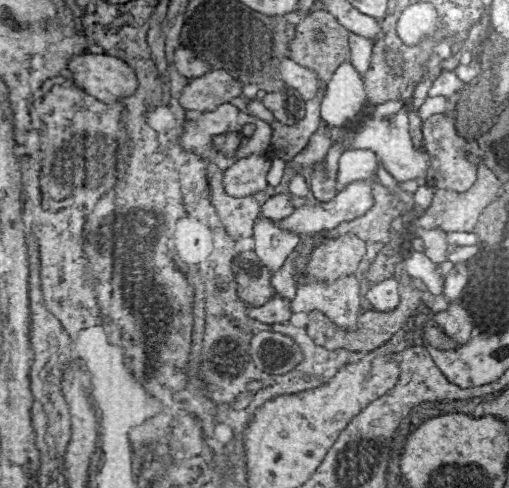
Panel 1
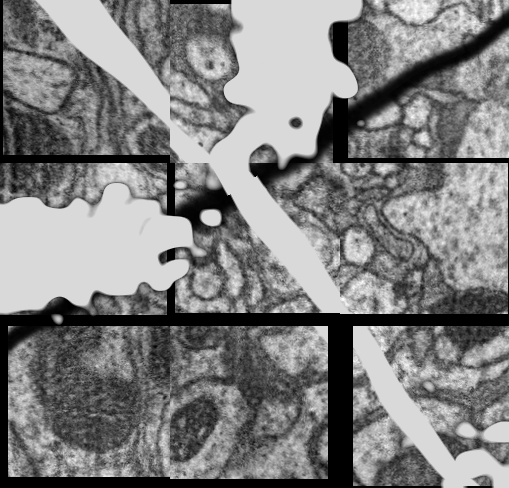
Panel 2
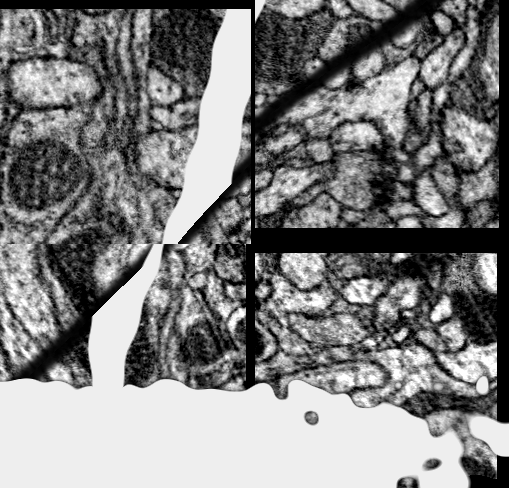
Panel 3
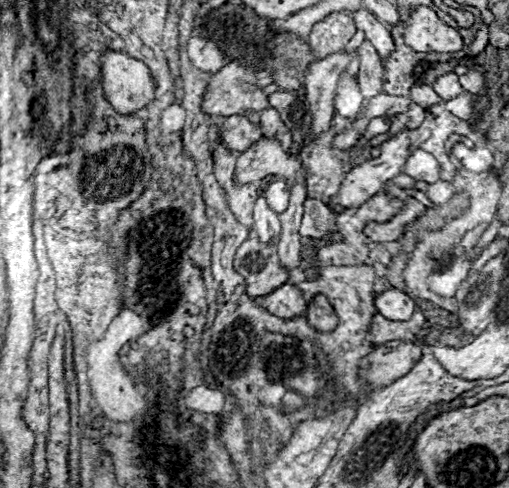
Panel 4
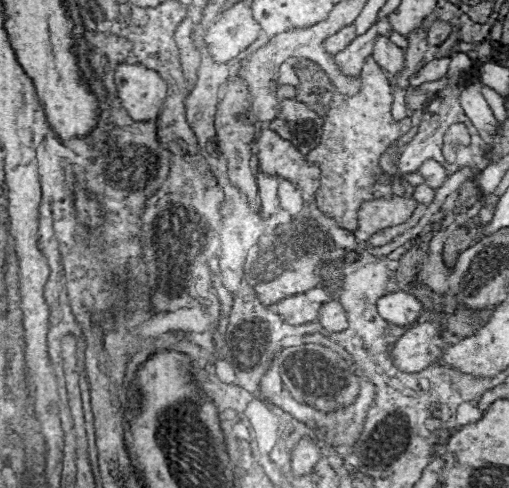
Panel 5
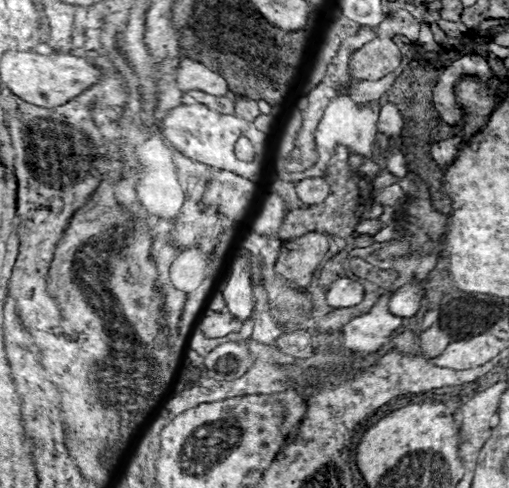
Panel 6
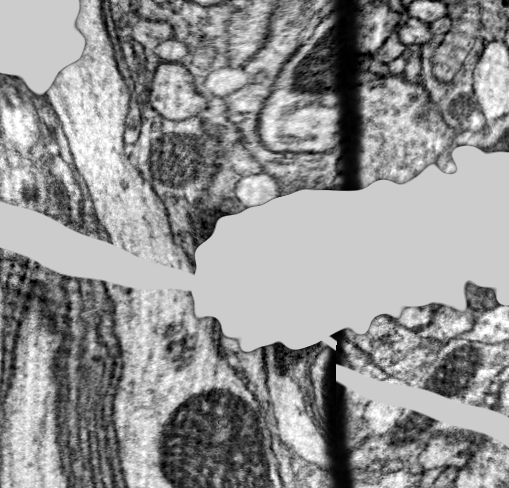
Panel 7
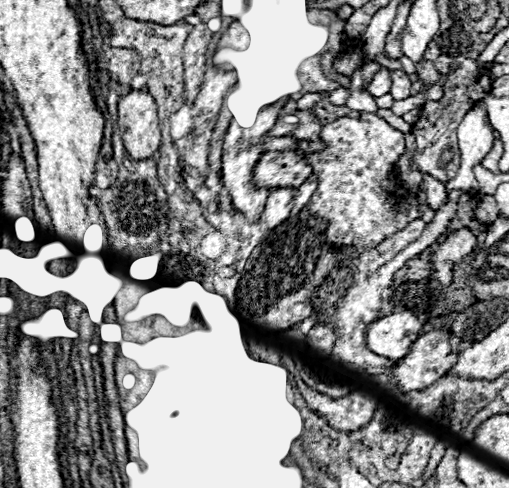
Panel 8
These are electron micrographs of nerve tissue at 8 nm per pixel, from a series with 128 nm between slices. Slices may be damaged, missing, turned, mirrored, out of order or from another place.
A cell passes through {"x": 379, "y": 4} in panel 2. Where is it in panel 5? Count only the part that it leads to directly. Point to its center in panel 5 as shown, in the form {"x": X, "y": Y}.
{"x": 359, "y": 129}

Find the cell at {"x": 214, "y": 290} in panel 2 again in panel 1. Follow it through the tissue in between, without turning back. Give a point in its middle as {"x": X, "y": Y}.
{"x": 278, "y": 311}

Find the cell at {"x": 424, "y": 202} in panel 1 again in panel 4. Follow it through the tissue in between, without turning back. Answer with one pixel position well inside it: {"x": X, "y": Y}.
{"x": 442, "y": 193}

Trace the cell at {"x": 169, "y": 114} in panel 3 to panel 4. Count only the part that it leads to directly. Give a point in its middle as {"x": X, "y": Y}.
{"x": 230, "y": 93}

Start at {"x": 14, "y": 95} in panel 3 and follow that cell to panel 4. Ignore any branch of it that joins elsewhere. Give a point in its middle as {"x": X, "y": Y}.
{"x": 129, "y": 85}

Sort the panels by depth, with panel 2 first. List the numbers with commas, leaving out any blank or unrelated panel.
2, 6, 3, 1, 4, 5, 8, 7

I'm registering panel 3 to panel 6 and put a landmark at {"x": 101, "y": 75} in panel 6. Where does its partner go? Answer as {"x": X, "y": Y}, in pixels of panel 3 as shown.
{"x": 81, "y": 81}

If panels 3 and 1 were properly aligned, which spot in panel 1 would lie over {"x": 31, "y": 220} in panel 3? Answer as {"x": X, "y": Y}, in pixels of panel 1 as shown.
{"x": 56, "y": 202}

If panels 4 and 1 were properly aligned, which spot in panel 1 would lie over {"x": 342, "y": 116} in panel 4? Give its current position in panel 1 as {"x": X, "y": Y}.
{"x": 344, "y": 122}

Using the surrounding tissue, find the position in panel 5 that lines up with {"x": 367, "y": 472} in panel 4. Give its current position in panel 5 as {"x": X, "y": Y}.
{"x": 372, "y": 467}

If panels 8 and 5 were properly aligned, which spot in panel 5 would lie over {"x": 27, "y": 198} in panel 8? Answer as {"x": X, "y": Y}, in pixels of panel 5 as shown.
{"x": 37, "y": 178}

